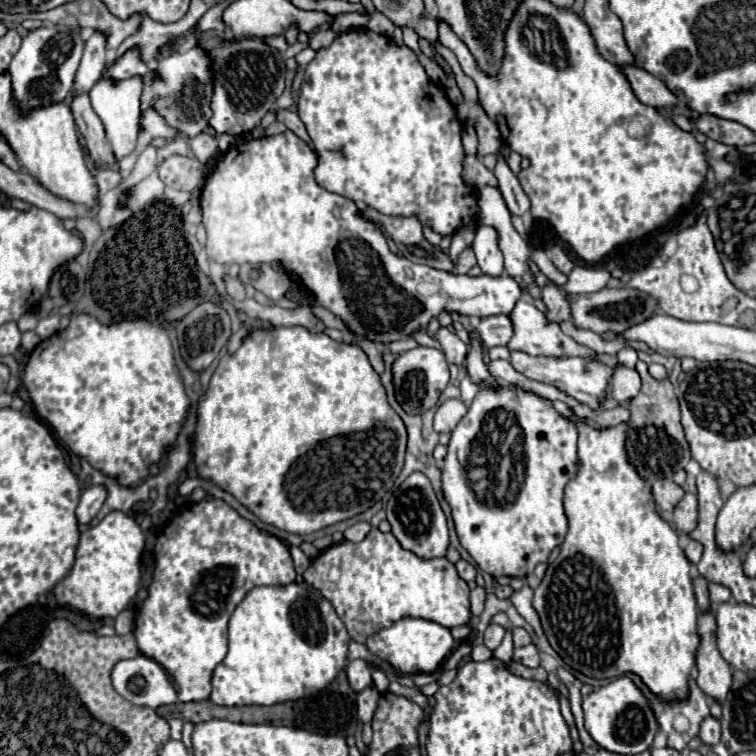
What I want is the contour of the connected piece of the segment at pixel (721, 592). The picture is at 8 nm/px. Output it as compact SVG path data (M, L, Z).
M709 583L709 597L711 597L711 605L717 607L725 601L731 601L731 591L719 583Z

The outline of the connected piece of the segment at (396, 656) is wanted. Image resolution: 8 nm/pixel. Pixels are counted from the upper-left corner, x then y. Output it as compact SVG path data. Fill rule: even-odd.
M405 617L395 621L391 627L385 627L379 633L371 635L367 639L367 649L379 659L391 663L401 673L415 675L415 673L435 673L443 665L443 661L451 655L455 643L447 627L441 627L439 623L425 621L425 619Z

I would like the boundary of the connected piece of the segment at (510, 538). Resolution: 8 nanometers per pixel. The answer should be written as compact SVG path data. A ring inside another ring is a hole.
M489 385L489 387L481 387L479 393L475 395L469 411L465 413L465 417L459 421L459 425L453 431L453 445L449 441L449 451L445 457L445 465L443 465L443 493L447 503L451 505L451 513L453 513L453 521L455 521L455 529L457 529L457 537L461 541L461 545L467 549L467 553L473 557L473 561L487 573L491 575L509 575L509 577L527 577L539 563L547 561L551 551L555 547L559 547L567 535L567 519L563 513L563 487L567 485L567 481L577 477L579 471L579 457L577 457L577 437L579 431L577 427L565 419L559 411L555 411L553 403L533 391L523 389L521 385Z

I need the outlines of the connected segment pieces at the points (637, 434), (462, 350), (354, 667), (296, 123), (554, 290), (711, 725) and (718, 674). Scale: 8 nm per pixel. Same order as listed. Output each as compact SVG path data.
M643 361L637 363L637 371L641 373L643 387L635 399L629 401L629 421L627 421L627 455L637 469L639 477L653 483L657 479L673 477L679 467L683 469L691 455L689 455L689 445L685 441L683 427L679 423L679 403L677 395L673 391L673 385L669 379L657 381L647 373L647 365Z
M441 327L439 333L437 333L437 341L441 343L441 347L443 347L445 357L447 357L449 363L455 363L459 367L465 365L465 359L467 359L469 349L467 349L467 345L455 333L451 333L449 329Z
M355 659L347 665L347 679L349 679L349 685L355 693L361 693L363 689L371 687L373 681L371 681L371 669L369 665L363 661L363 659Z
M279 109L279 113L277 113L277 119L279 121L283 121L297 137L301 137L307 145L311 145L313 147L313 143L311 143L311 137L309 137L309 133L307 133L307 129L305 129L305 123L301 121L301 117L295 113L295 111L289 111L289 109Z
M549 283L547 287L543 287L541 289L541 299L543 299L545 307L547 307L545 317L547 317L549 323L563 323L563 321L567 321L571 317L565 293L557 285Z
M709 715L703 723L701 723L701 733L699 737L703 739L705 745L715 745L721 739L721 721L715 719L713 715Z
M713 611L699 613L699 635L701 645L697 649L697 685L703 693L711 695L719 703L731 689L731 667L723 661L715 641L715 615Z

